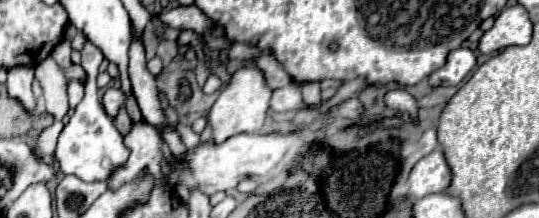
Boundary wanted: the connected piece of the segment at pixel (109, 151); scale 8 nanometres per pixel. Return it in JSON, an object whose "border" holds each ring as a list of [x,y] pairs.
{"border":[[[87,42],[81,50],[81,60],[83,60],[81,66],[87,72],[85,96],[77,104],[77,108],[75,108],[73,116],[69,118],[69,122],[65,124],[63,132],[59,134],[55,158],[57,158],[59,168],[61,168],[63,174],[75,174],[85,182],[95,182],[95,180],[107,180],[111,170],[127,160],[129,150],[125,148],[123,138],[121,138],[119,130],[115,128],[113,120],[103,114],[103,108],[99,104],[99,94],[97,94],[99,88],[95,84],[95,78],[99,74],[97,68],[103,60],[103,54],[99,54],[99,50],[95,50],[95,46],[91,46],[91,42]]]}

